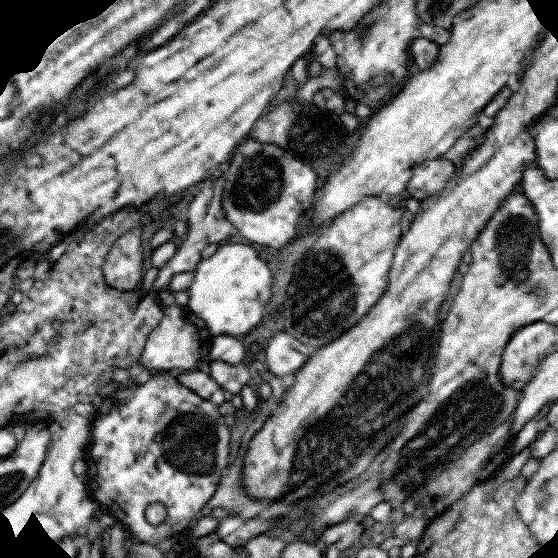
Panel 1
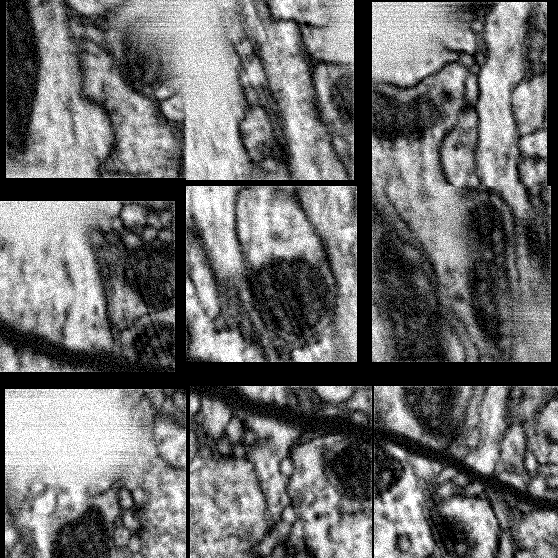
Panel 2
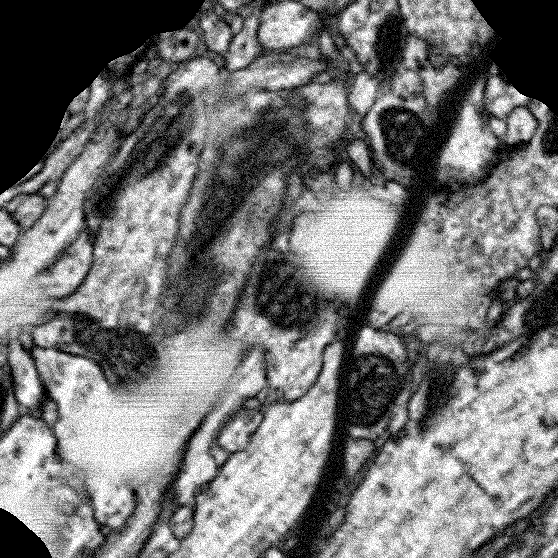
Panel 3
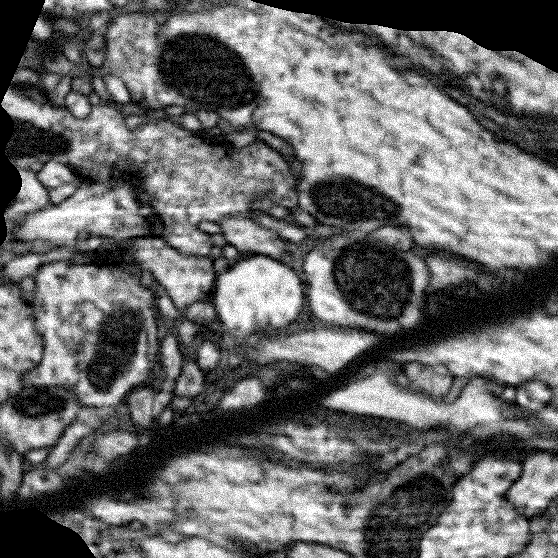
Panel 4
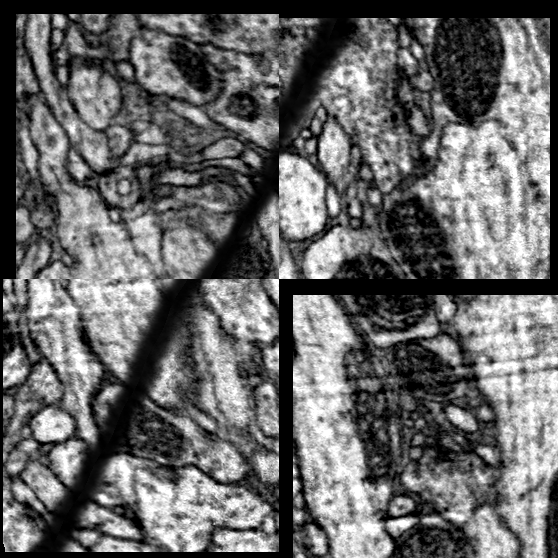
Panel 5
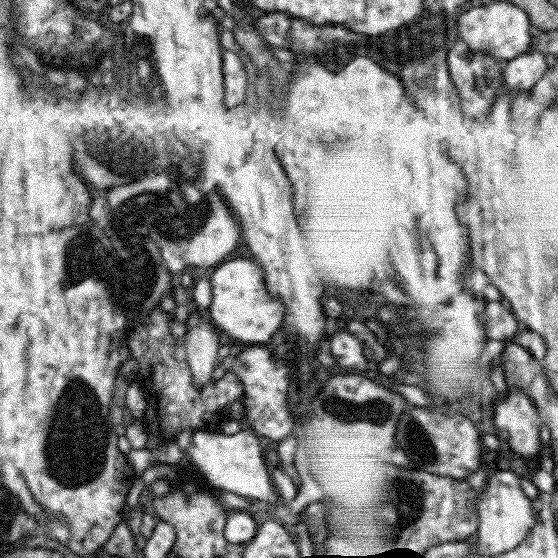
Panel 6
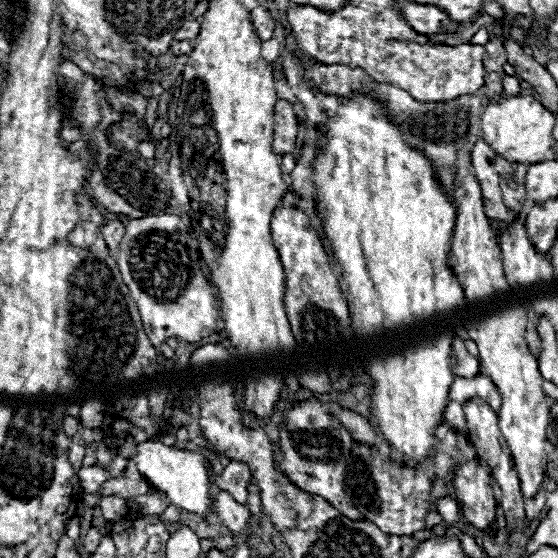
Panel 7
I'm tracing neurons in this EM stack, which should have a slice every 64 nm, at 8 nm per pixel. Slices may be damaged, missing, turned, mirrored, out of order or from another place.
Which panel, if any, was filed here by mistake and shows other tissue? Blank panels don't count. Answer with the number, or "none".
none

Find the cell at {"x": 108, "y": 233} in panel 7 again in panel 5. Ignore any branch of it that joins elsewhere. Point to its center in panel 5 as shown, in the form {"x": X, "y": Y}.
{"x": 444, "y": 306}

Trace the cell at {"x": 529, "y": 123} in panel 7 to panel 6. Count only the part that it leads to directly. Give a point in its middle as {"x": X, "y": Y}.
{"x": 501, "y": 31}

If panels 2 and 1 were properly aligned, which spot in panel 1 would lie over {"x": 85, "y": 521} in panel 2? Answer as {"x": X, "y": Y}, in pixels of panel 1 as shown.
{"x": 17, "y": 234}

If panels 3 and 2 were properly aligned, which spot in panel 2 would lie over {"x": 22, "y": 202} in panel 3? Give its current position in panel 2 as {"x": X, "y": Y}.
{"x": 542, "y": 178}

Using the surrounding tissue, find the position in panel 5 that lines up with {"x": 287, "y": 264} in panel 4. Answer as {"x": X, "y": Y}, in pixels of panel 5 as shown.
{"x": 329, "y": 212}

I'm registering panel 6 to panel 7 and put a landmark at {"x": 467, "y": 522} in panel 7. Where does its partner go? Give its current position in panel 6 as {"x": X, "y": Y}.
{"x": 517, "y": 459}

